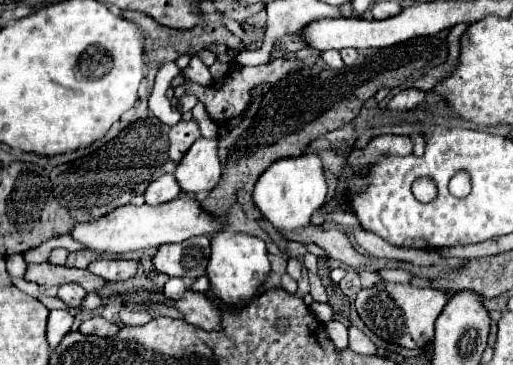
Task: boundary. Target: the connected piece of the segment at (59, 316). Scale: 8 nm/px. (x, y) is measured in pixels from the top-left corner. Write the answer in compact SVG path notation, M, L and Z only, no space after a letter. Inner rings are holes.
M51 310L49 312L49 322L47 322L47 340L51 348L55 348L63 336L71 330L75 316L71 316L67 310Z

